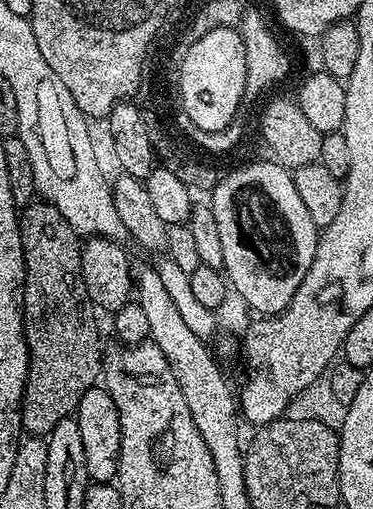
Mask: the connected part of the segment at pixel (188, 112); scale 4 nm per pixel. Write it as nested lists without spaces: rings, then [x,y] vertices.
[[[212,28],[200,40],[196,40],[187,50],[178,70],[179,100],[181,102],[181,113],[191,127],[202,133],[220,133],[231,129],[234,117],[238,114],[242,102],[246,98],[246,65],[244,64],[244,40],[241,33],[235,28]]]

